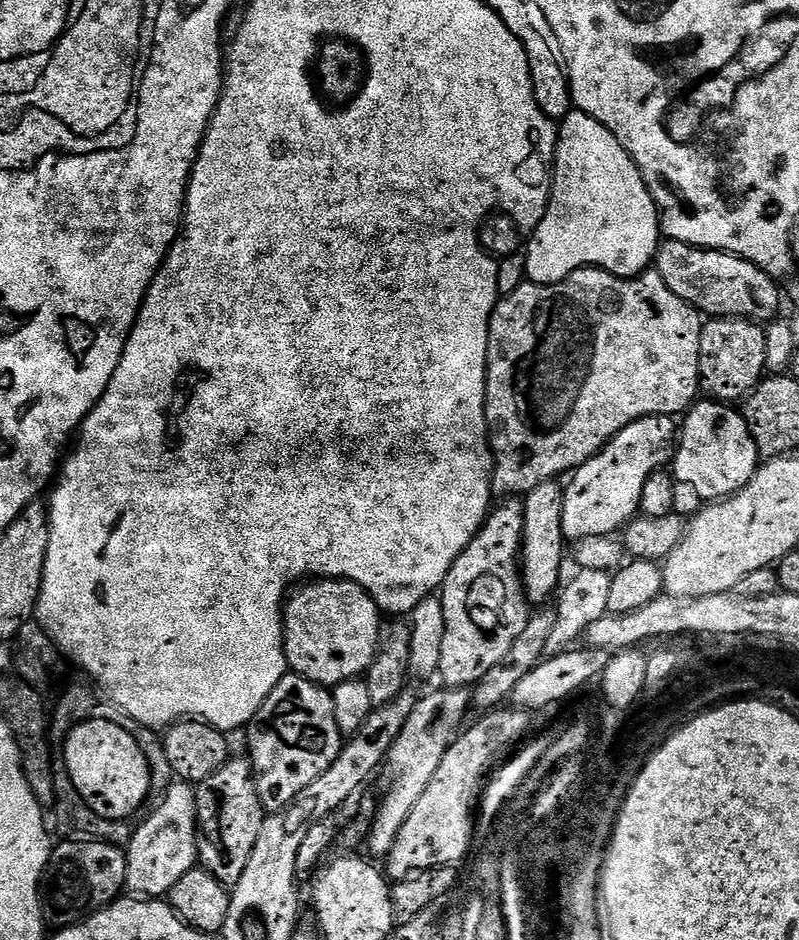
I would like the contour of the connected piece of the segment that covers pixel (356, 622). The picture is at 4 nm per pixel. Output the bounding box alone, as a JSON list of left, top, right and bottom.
[284,578,380,686]

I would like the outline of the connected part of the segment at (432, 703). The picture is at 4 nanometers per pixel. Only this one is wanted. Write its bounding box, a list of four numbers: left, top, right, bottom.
[368,687,470,858]

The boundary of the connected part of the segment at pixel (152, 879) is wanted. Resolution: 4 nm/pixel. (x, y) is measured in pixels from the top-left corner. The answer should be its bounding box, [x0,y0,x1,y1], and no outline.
[126,782,200,898]

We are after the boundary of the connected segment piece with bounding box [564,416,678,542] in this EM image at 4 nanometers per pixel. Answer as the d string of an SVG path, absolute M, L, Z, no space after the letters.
M647 416L642 418L638 422L630 422L630 426L626 426L626 430L622 430L618 433L614 439L612 439L609 444L606 445L594 458L590 458L586 463L577 468L574 475L571 477L572 481L567 481L566 491L564 494L564 534L569 541L577 542L584 538L590 538L591 535L602 535L611 536L613 534L619 533L623 529L624 525L628 523L629 520L633 519L640 512L640 503L642 502L642 490L646 486L646 482L650 478L650 474L661 471L665 467L664 464L673 459L674 453L678 447L678 424L675 419L671 416Z

